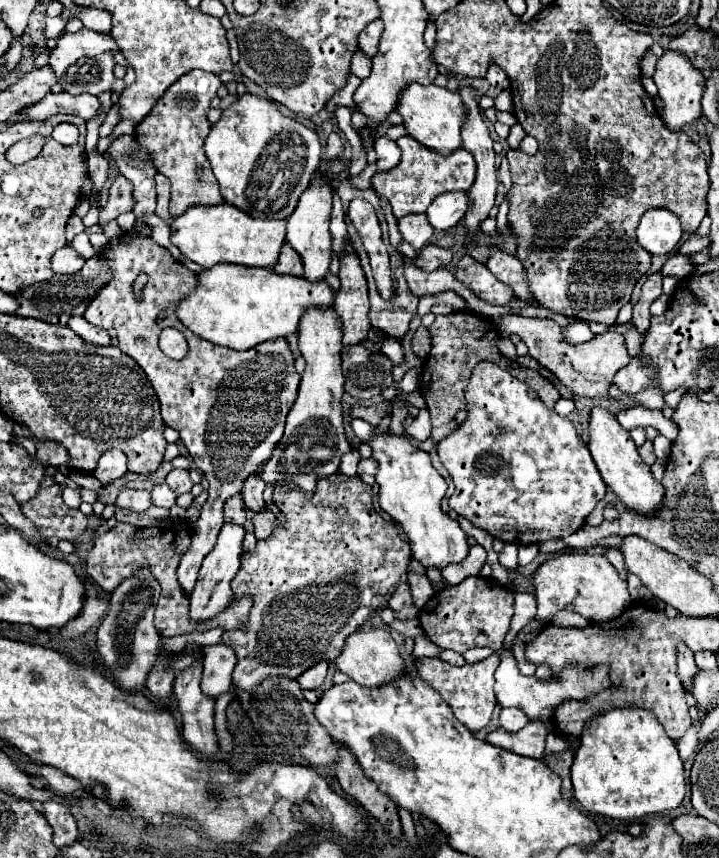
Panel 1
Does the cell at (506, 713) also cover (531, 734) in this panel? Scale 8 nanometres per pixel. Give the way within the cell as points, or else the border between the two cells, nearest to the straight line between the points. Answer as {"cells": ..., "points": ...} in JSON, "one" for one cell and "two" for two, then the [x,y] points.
{"cells":"two","points":[[501,727],[503,730],[506,730],[507,732],[519,732],[519,730],[522,730],[530,721]]}

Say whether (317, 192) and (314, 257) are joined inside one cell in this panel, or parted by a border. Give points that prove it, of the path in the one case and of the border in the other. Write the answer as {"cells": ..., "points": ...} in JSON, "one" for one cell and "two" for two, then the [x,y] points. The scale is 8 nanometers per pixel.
{"cells":"one","points":[[318,225]]}

